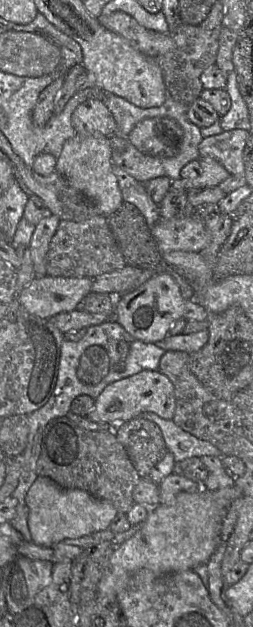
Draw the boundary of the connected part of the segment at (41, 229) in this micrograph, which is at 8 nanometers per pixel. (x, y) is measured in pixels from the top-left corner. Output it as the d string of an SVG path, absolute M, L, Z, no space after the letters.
M48 215L34 226L34 232L28 248L33 262L35 277L46 276L46 255L59 222L58 217Z

